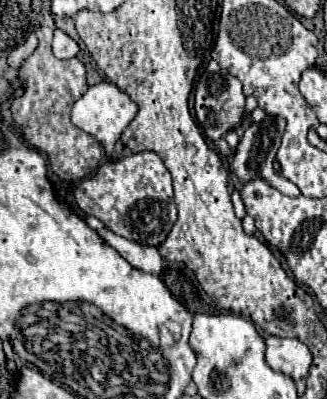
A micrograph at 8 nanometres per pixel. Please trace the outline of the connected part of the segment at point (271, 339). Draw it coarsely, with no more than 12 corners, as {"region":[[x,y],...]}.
{"region":[[265,338],[265,362],[293,380],[311,366],[309,348],[295,338]]}

